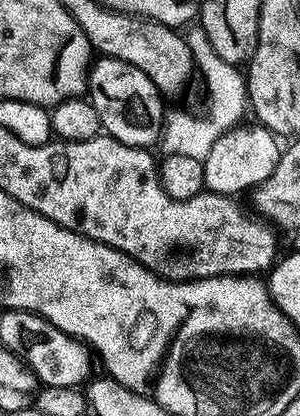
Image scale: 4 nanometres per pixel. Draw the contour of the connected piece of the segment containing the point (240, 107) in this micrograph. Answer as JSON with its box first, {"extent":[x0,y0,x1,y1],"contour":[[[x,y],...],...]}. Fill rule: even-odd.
{"extent":[161,33,249,161],"contour":[[[191,33],[189,40],[194,44],[194,51],[198,54],[210,82],[210,114],[207,118],[193,119],[184,116],[180,111],[168,112],[163,122],[161,145],[167,148],[165,150],[168,154],[191,156],[195,160],[203,161],[213,151],[219,137],[236,128],[244,120],[243,112],[245,114],[248,112],[249,98],[244,74],[242,72],[239,74],[235,70],[238,68],[232,62],[226,61],[218,48],[215,50],[211,46],[209,38],[202,37],[199,33]]]}

